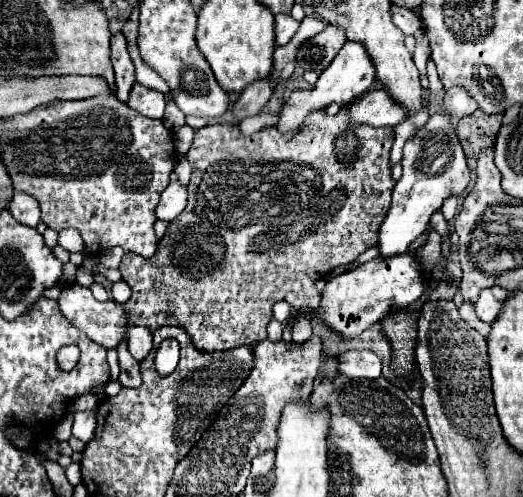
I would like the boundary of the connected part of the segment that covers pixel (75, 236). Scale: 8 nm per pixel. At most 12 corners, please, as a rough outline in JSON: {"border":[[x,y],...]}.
{"border":[[62,229],[58,245],[82,253],[82,239],[76,229]]}

